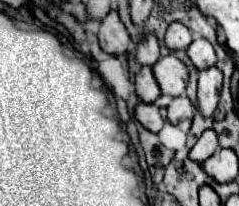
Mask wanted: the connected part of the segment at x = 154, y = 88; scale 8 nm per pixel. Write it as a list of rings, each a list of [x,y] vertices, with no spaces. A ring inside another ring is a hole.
[[[141,66],[139,70],[137,70],[137,74],[135,74],[135,92],[137,92],[137,96],[143,100],[143,102],[153,102],[159,94],[161,94],[161,90],[159,90],[159,86],[157,86],[157,80],[155,80],[155,76],[153,76],[153,70],[151,70],[151,66]]]

